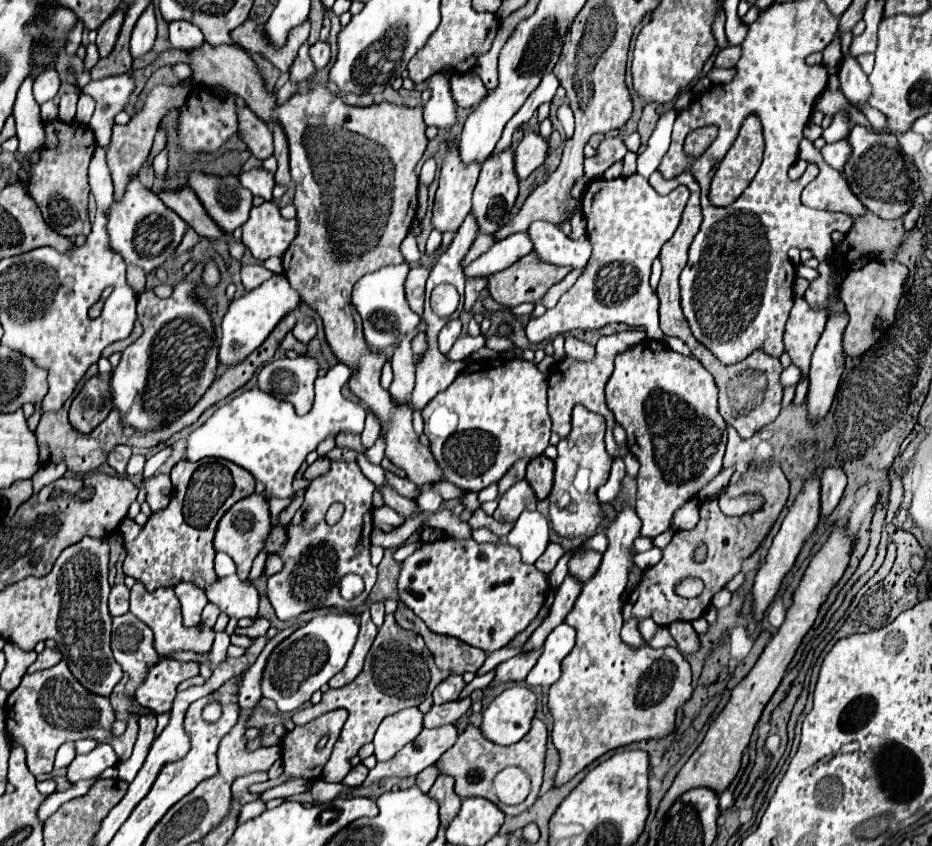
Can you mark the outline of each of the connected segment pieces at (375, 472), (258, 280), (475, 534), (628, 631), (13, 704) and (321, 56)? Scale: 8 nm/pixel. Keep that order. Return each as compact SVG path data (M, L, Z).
M360 453L358 455L358 465L360 465L360 469L362 469L362 473L376 485L376 487L384 487L382 483L384 483L384 469L378 465L372 465L372 463L368 463L368 459L364 457L364 453Z
M244 265L242 267L242 283L246 287L246 291L250 289L256 289L258 285L262 285L264 281L268 281L270 277L274 277L276 273L268 271L266 267L262 265Z
M478 529L478 531L472 531L472 539L478 541L478 543L492 543L492 545L500 545L500 537L494 535L492 531L488 529Z
M634 617L628 621L624 621L621 629L621 639L629 646L637 648L645 643L644 639L640 635L637 627L637 620Z
M66 659L46 671L24 675L18 689L10 693L6 701L8 735L12 743L18 743L26 749L26 763L34 775L44 775L52 771L54 755L62 743L88 737L96 739L100 745L112 745L118 755L118 761L128 761L136 743L138 721L136 729L126 729L124 735L112 733L114 721L116 715L110 705L110 699L82 687L80 681L70 673Z
M326 41L314 43L314 45L310 47L310 57L312 57L316 69L322 69L322 67L328 63L328 59L330 59L330 45L328 45Z

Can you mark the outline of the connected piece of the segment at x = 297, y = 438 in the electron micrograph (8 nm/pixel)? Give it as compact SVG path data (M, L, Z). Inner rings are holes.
M338 363L328 369L324 377L316 379L316 399L306 415L298 415L296 409L274 395L266 395L258 387L240 393L230 403L222 405L204 425L200 425L188 439L186 459L200 461L204 457L228 459L238 463L262 481L266 487L266 499L270 497L292 497L292 479L306 455L318 447L328 437L338 433L362 433L366 409L352 403L342 395L342 385L350 379L350 367Z

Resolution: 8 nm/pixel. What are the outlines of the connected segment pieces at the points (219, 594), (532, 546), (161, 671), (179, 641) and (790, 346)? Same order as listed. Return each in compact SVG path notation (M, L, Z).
M234 574L220 577L218 583L206 587L206 595L230 617L256 617L258 615L258 589Z
M522 511L506 539L520 549L524 563L536 563L548 545L548 519L538 511Z
M160 659L160 663L146 677L146 683L136 691L136 701L140 705L148 705L154 713L170 711L178 683L200 673L196 661L183 663L176 659Z
M136 583L130 589L130 611L144 621L152 631L154 631L154 647L160 655L170 655L176 651L194 651L194 653L206 653L212 647L214 641L214 631L202 623L194 627L186 627L182 621L182 611L180 603L174 595L174 589L170 587L160 587L156 591L146 591L142 583Z
M796 299L790 311L790 319L786 323L784 345L792 363L800 369L802 379L808 377L810 357L826 327L826 321L828 317L824 311L810 307L804 299Z

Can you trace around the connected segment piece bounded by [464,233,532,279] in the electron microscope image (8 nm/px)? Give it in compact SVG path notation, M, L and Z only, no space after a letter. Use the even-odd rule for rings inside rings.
M514 233L508 235L506 239L494 243L486 253L482 253L476 261L472 261L466 269L464 275L468 279L478 279L478 277L490 277L498 271L504 271L512 263L516 263L520 257L528 255L532 251L530 237L526 233Z

